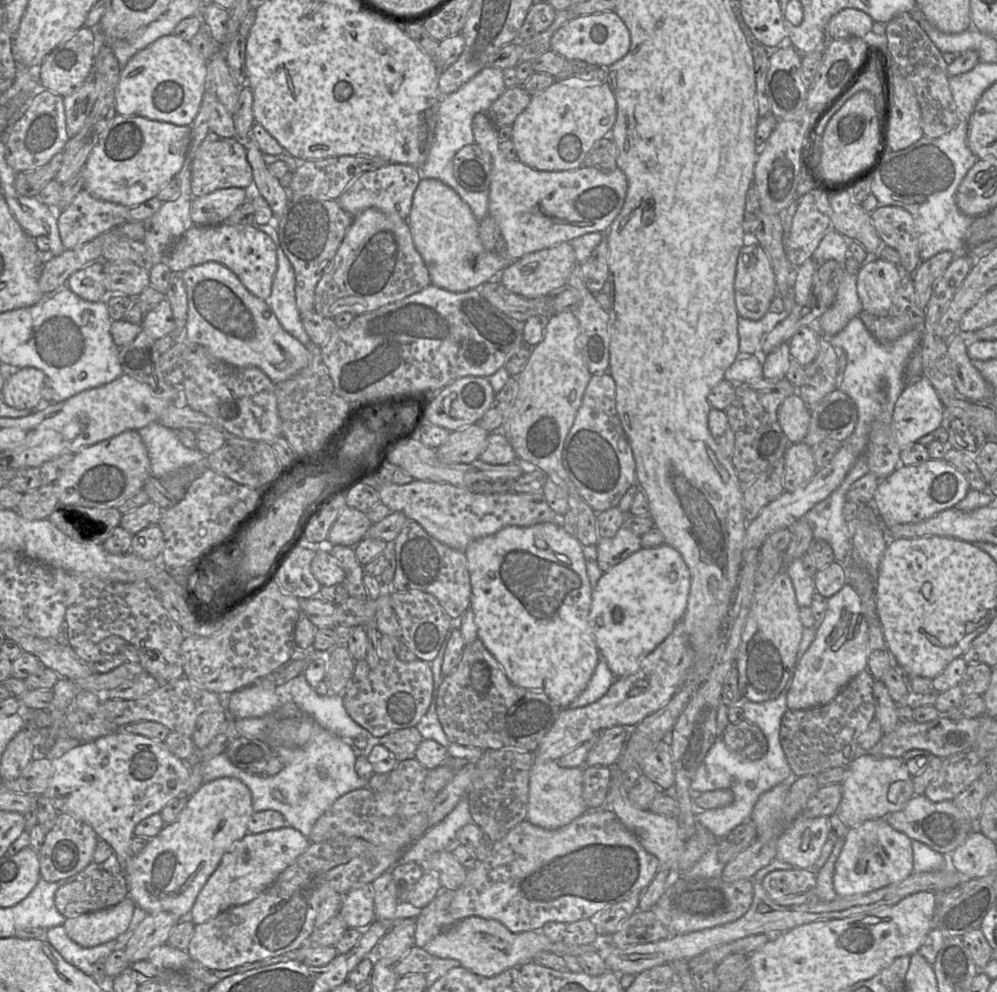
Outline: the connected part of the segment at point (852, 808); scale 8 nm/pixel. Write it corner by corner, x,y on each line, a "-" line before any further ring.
868,752
849,763
841,786
842,798
835,813
849,828
902,810
915,795
913,777
900,758
874,756

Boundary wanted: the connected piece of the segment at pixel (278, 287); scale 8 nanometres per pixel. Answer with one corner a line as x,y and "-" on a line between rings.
277,221
256,225
256,227
268,234
276,247
277,271
274,275
271,294
266,302
284,330
303,345
313,343
304,330
301,315
296,305
295,272
280,245

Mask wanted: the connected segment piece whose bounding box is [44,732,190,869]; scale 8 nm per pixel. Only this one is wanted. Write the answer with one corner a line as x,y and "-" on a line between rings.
116,732
83,742
61,757
51,760
54,775
44,795
60,813
67,813
89,824
99,839
114,849
123,869
132,857
130,844
135,826
148,816
159,813
172,799
185,792
190,779
190,767
172,754
164,741
126,732

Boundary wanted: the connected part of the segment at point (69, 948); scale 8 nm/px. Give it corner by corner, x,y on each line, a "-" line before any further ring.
136,906
129,927
123,934
115,940
94,947
82,947
71,940
62,925
48,929
46,941
48,941
68,963
85,974
93,976
95,972
98,972
100,966
104,969
104,963
111,953
125,948
128,940
147,915
148,913
144,909

